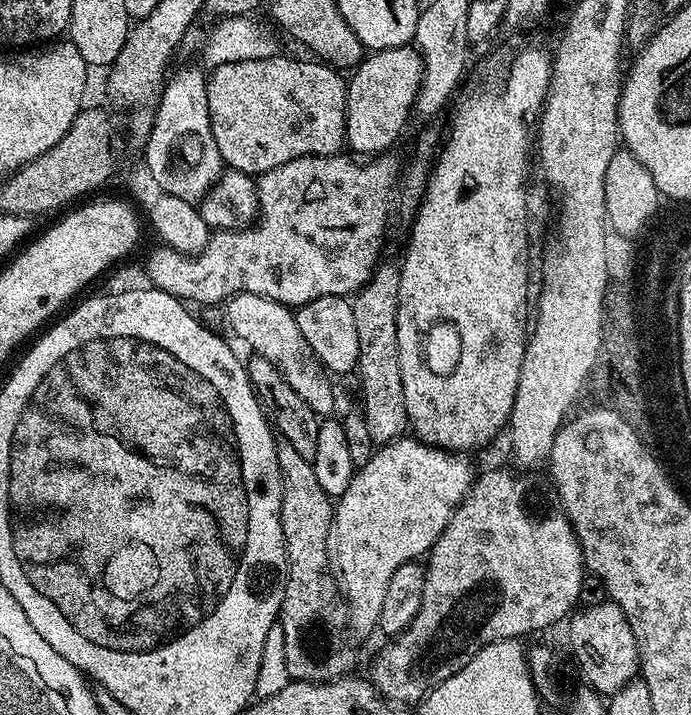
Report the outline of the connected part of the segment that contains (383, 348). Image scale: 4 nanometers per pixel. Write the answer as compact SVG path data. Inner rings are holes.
M381 263L352 300L354 322L358 325L360 346L360 392L364 395L362 411L370 438L376 445L399 440L409 431L406 394L402 394L402 370L398 362L398 286L400 270L394 263Z

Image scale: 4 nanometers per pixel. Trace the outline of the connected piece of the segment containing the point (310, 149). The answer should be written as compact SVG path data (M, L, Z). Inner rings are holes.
M277 54L246 62L226 62L208 76L208 105L214 142L218 142L218 154L231 171L259 178L263 172L274 170L294 158L334 156L345 147L348 97L345 77L331 64L307 59L295 60L292 56Z

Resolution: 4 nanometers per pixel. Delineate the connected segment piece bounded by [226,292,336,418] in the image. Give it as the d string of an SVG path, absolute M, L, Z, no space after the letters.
M249 292L233 296L227 301L227 308L228 322L233 332L252 348L250 350L277 366L286 382L289 382L317 416L331 417L336 406L334 388L329 380L331 377L303 337L302 330L298 329L295 313L287 305Z

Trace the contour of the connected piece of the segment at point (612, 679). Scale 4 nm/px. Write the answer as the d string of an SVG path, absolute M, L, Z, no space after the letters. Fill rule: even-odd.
M605 600L577 609L568 620L568 636L580 672L589 687L601 695L611 696L622 686L637 679L640 671L640 651L630 630L630 622L616 603Z

